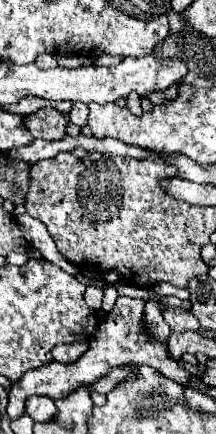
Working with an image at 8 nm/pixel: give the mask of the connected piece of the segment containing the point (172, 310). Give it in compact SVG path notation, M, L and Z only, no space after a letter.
M166 307L164 319L172 331L198 331L200 329L198 319L190 311L180 309L180 307Z

